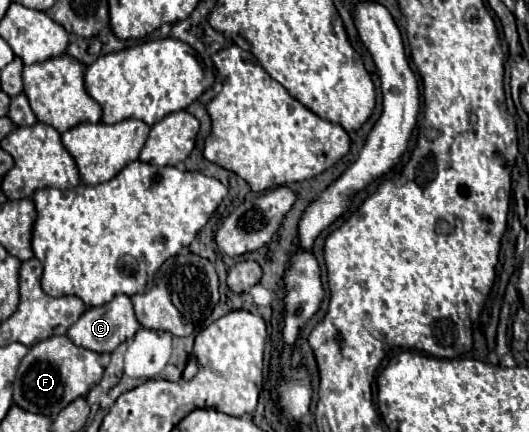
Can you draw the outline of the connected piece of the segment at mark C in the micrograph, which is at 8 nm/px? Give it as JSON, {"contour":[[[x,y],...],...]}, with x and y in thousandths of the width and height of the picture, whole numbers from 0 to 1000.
{"contour":[[[223,681],[216,694],[208,694],[204,704],[197,708],[185,708],[185,713],[166,713],[151,741],[144,750],[132,755],[129,764],[129,782],[144,796],[144,801],[155,801],[155,806],[166,806],[166,810],[178,810],[178,815],[216,815],[216,806],[223,796],[231,796],[234,787],[250,782],[257,773],[257,764],[265,759],[257,731],[253,731],[253,718],[250,718],[250,699],[238,681]]]}

